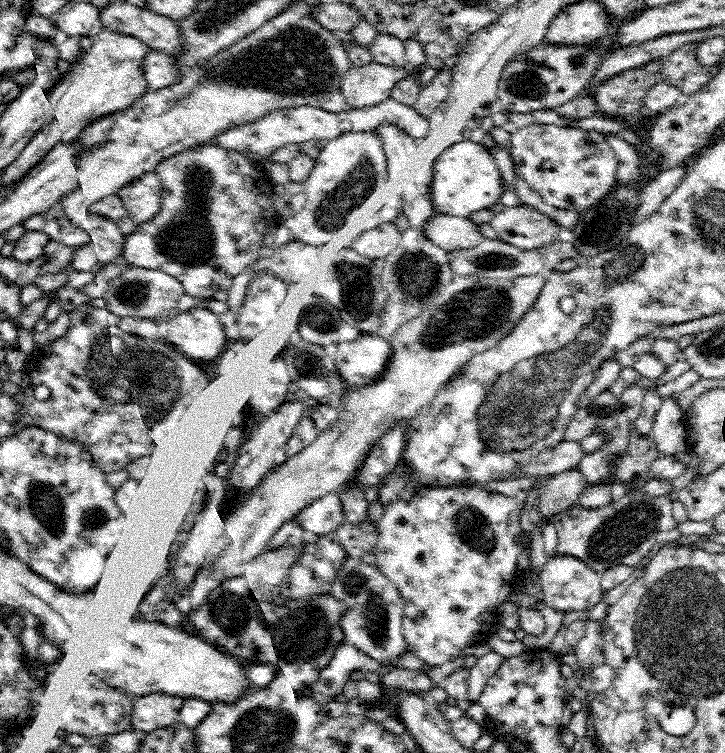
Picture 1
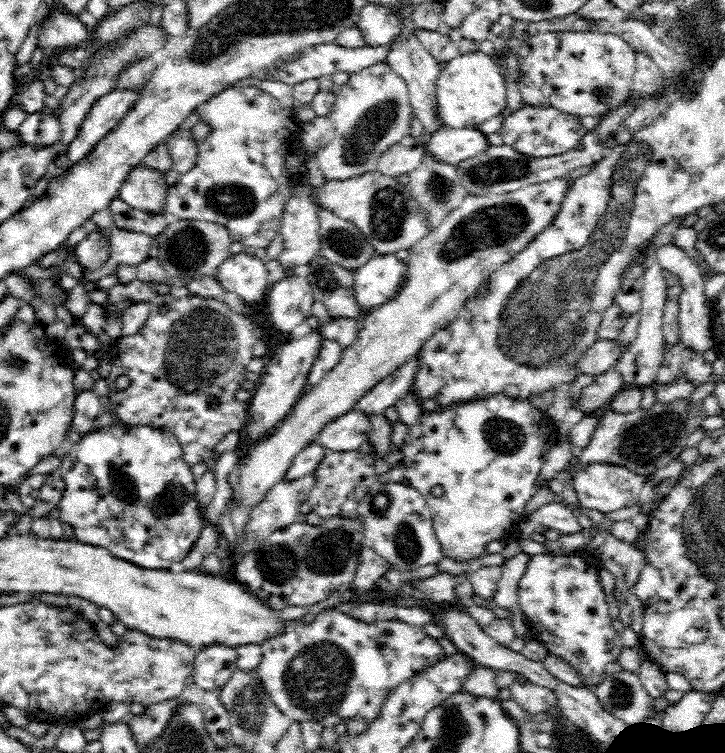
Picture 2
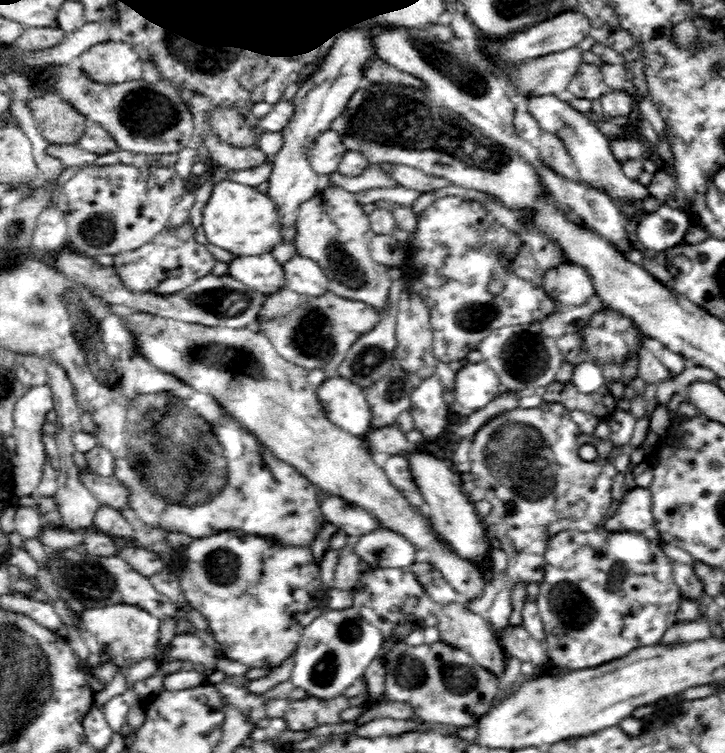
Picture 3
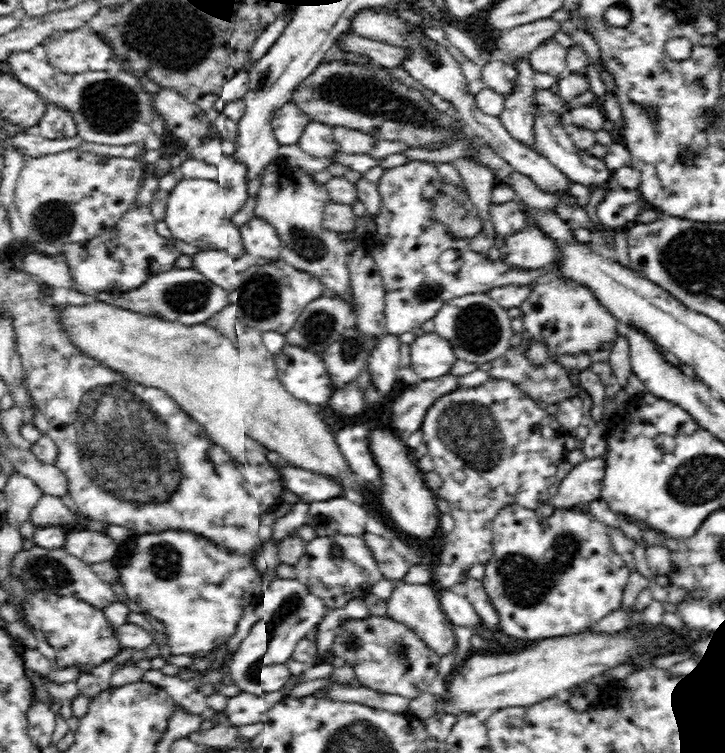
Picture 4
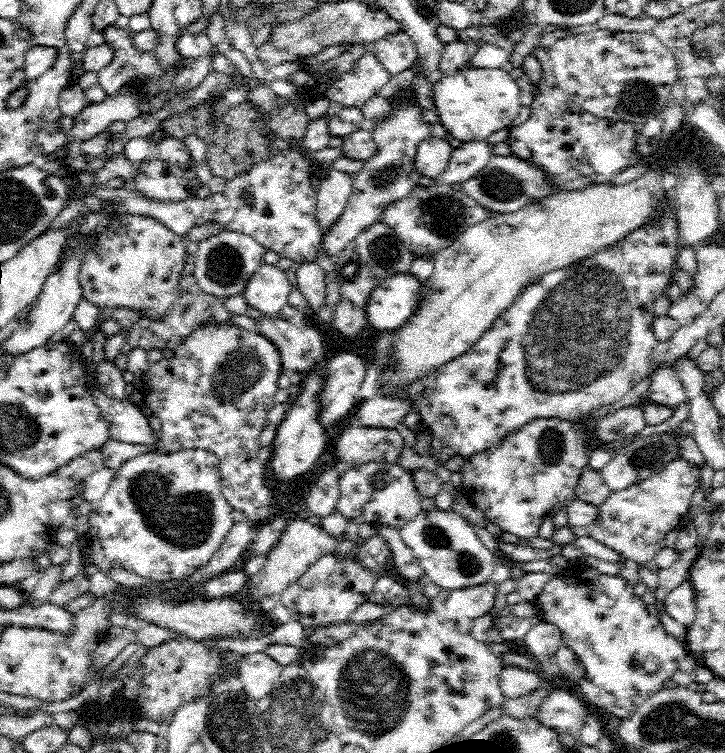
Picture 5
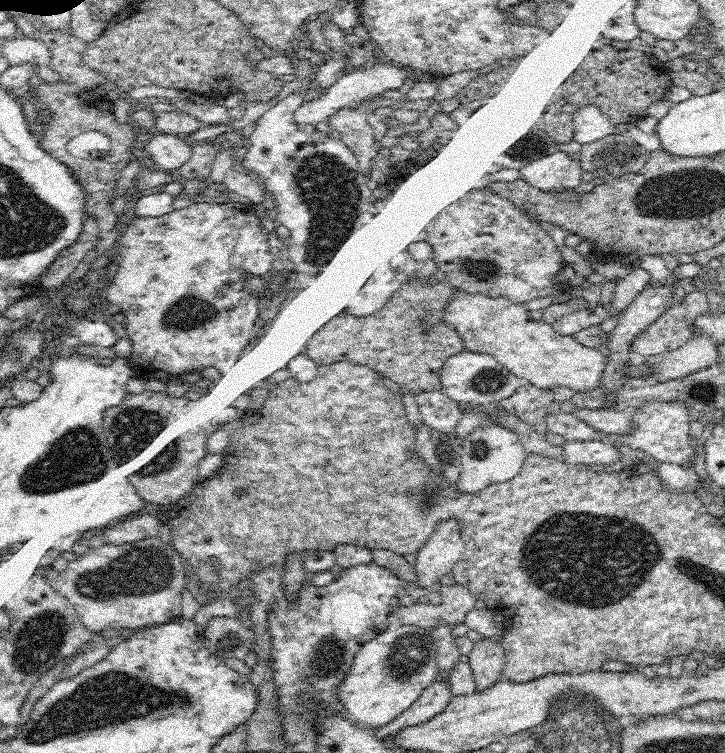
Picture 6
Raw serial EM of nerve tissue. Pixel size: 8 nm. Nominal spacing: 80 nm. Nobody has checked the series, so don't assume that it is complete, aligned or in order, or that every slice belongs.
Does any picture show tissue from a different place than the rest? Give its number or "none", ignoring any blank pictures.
6

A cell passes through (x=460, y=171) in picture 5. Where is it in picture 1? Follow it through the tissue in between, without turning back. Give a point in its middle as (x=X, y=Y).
(x=450, y=233)

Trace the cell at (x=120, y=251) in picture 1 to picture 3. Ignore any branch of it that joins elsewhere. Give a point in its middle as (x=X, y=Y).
(x=568, y=284)

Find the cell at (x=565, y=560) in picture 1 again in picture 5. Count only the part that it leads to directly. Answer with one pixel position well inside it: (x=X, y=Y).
(x=632, y=522)

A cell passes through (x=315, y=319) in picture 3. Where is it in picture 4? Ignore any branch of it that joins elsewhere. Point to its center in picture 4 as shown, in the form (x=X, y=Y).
(x=269, y=298)

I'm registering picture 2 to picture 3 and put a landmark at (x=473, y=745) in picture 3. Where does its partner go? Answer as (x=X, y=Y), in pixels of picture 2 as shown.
(x=268, y=633)

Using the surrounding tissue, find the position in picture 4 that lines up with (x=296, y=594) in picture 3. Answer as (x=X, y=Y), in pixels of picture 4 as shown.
(x=240, y=590)

